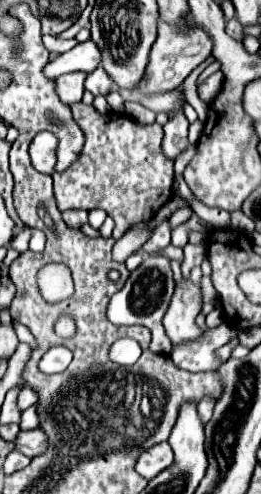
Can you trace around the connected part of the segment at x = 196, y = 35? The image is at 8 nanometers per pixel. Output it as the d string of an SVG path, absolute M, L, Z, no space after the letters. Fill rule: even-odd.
M164 21L158 23L158 39L150 49L150 63L146 67L146 73L142 81L136 85L134 91L138 93L166 93L174 91L182 85L182 81L212 53L212 41L210 37L192 25L182 25L182 29L174 29L172 25L166 25Z

